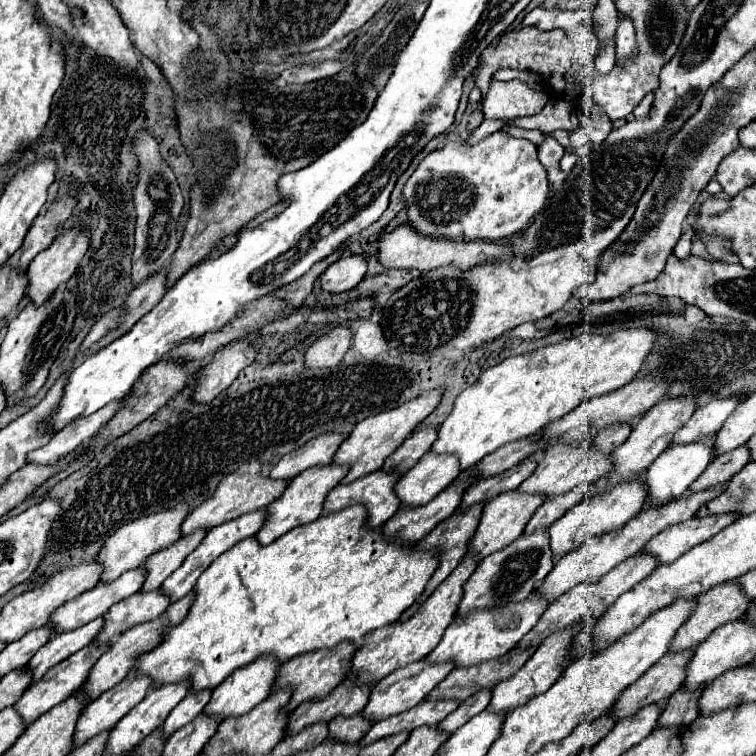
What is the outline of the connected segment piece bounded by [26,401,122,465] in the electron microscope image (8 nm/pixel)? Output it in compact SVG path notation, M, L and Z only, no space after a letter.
M114 401L114 403L108 403L106 407L102 407L100 411L96 411L94 415L74 419L74 423L68 423L44 447L30 451L26 455L26 463L56 465L62 457L74 453L82 443L86 443L86 439L90 439L94 433L98 433L98 429L110 421L110 417L118 411L120 405L122 405L122 401Z

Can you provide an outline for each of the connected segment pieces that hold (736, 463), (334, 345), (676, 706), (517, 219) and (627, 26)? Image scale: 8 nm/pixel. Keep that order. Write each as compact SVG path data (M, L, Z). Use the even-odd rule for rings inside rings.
M740 445L738 449L734 449L730 453L718 455L708 465L708 469L698 477L698 481L694 481L694 485L690 487L690 493L704 491L704 489L708 489L712 485L730 481L748 461L750 461L750 449L748 449L748 445Z
M348 325L334 327L328 335L320 337L308 351L306 351L306 367L334 367L342 361L346 351L352 343L352 331Z
M680 687L674 695L670 695L668 703L664 705L664 711L658 719L658 727L674 727L674 725L688 725L698 717L698 701L704 687L698 687L694 691Z
M496 131L490 137L486 137L484 141L480 141L478 145L464 145L464 143L448 143L444 149L436 149L430 155L426 155L426 159L420 163L420 167L414 171L414 175L408 179L406 187L404 187L404 201L406 201L406 211L408 211L408 219L410 225L416 231L422 231L422 235L446 235L446 239L502 239L502 237L510 237L516 231L522 231L528 227L530 219L544 207L548 197L548 177L546 177L546 169L542 167L542 163L538 161L538 149L534 143L530 143L528 139L516 139L510 137L508 133Z
M620 19L618 31L616 31L616 53L620 57L626 57L634 53L634 27L628 19Z

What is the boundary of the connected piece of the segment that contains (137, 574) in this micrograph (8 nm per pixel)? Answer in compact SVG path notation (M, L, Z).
M138 567L126 571L126 575L120 575L110 583L98 583L94 589L84 591L66 605L58 607L58 611L54 611L54 617L50 617L50 623L54 625L56 633L82 627L92 619L102 617L114 603L126 599L132 593L138 593L144 585L144 579L146 571L144 567Z

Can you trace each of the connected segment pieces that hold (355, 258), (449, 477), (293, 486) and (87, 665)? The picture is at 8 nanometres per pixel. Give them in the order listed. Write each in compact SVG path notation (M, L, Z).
M348 255L340 257L336 263L332 263L318 279L320 289L326 293L344 293L354 289L366 275L366 259L360 255Z
M426 453L410 471L402 475L396 485L396 495L402 505L426 505L460 473L456 455Z
M330 463L326 467L310 467L304 473L296 475L292 479L292 483L286 487L284 495L280 499L276 499L272 505L268 505L268 519L256 535L258 541L262 545L268 545L268 543L276 541L278 537L282 537L284 533L288 533L290 529L316 521L322 515L322 505L326 501L326 495L346 477L346 473L348 473L348 465Z
M94 643L94 645L88 645L88 647L80 649L78 653L70 655L66 661L58 663L56 667L52 667L38 683L32 683L32 685L28 687L28 691L22 695L22 699L14 705L16 711L22 715L22 719L26 721L26 725L32 723L32 721L36 721L40 715L44 715L46 711L50 711L54 705L58 705L58 703L62 703L64 699L68 699L76 689L80 689L80 687L86 683L86 679L88 679L88 675L90 675L90 669L94 667L94 663L96 663L108 649L110 649L110 643L106 643L106 645L96 645L96 643Z

